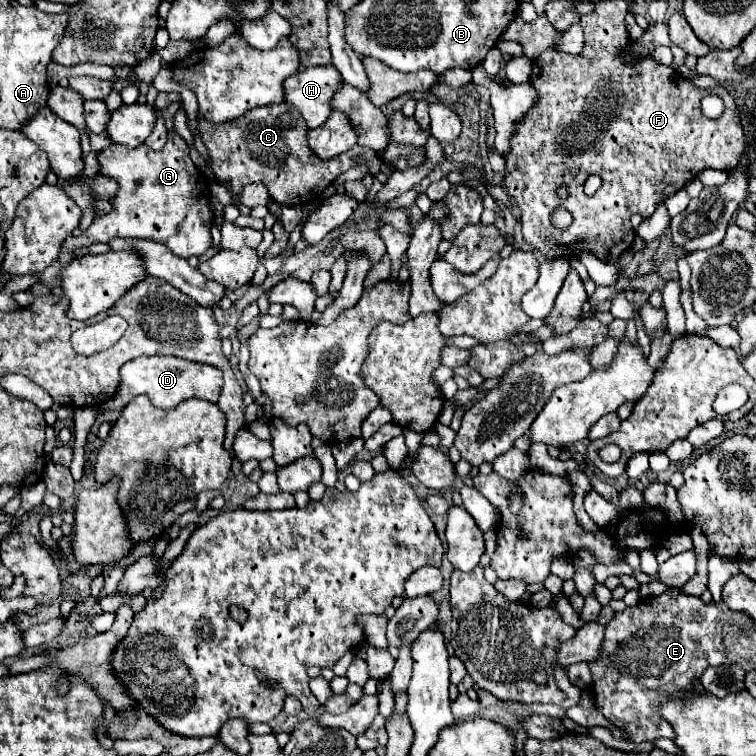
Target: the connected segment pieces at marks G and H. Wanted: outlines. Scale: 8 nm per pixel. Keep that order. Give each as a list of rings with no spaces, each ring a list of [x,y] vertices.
[[[170,132],[166,146],[160,152],[148,146],[128,148],[112,144],[98,154],[102,174],[118,180],[120,190],[114,200],[114,212],[94,218],[92,226],[76,238],[68,238],[62,250],[72,252],[78,248],[88,248],[98,242],[110,242],[112,238],[146,238],[166,244],[176,256],[190,258],[200,256],[212,246],[210,228],[214,222],[212,208],[208,208],[208,180],[192,164],[188,156],[188,144]]]
[[[334,66],[304,68],[284,80],[286,102],[294,104],[308,122],[308,128],[322,126],[332,114],[332,96],[342,86],[342,76]]]

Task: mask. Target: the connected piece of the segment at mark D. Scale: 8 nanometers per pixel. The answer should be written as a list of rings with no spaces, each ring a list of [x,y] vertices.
[[[142,356],[142,358],[130,360],[120,368],[120,376],[122,380],[118,386],[118,394],[110,402],[106,402],[104,406],[106,410],[124,408],[138,394],[146,394],[150,402],[162,410],[174,408],[176,404],[188,398],[202,398],[208,402],[218,402],[220,388],[222,388],[222,372],[218,368],[196,364],[184,358],[172,358],[172,356]]]

